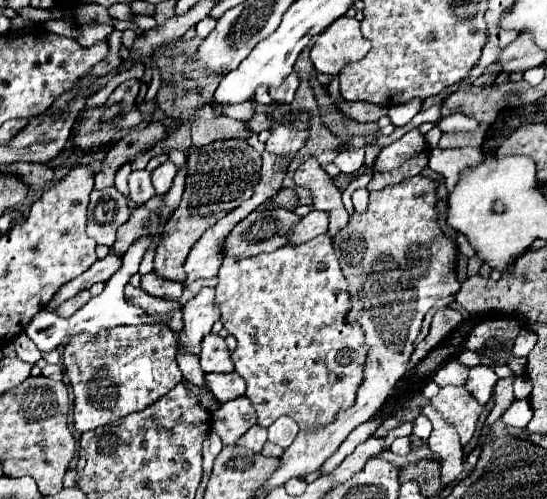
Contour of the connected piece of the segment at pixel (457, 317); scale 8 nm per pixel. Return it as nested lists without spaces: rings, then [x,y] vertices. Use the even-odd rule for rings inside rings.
[[[451,306],[439,308],[439,310],[435,312],[435,316],[433,316],[429,334],[415,346],[415,352],[413,352],[413,356],[411,356],[409,372],[407,372],[407,374],[411,374],[411,370],[415,368],[415,364],[417,364],[419,360],[423,360],[423,358],[429,354],[429,350],[433,350],[449,332],[457,330],[457,326],[459,326],[461,322],[463,322],[463,314],[461,314],[459,310],[455,310],[455,308],[451,308]]]

